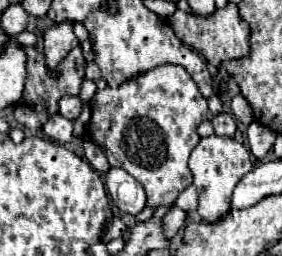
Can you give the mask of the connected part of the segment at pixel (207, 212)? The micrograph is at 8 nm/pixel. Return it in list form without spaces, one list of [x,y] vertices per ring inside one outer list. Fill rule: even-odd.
[[[211,135],[211,137],[201,139],[199,145],[193,149],[191,159],[189,159],[189,169],[195,177],[193,183],[199,191],[197,213],[201,215],[201,219],[205,223],[217,223],[229,213],[229,197],[233,195],[237,181],[241,181],[241,177],[245,173],[249,173],[249,169],[253,169],[253,165],[251,165],[249,149],[243,143],[239,143],[235,139],[223,139],[223,137]]]

